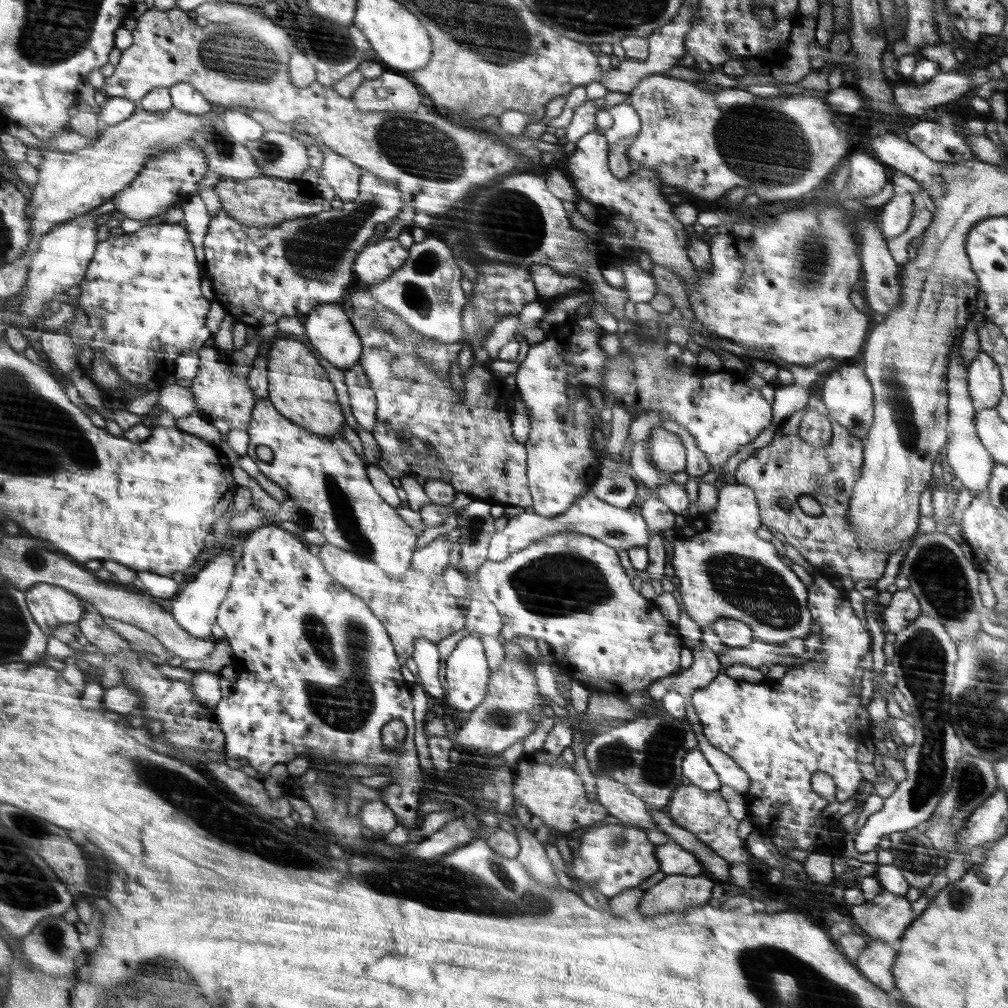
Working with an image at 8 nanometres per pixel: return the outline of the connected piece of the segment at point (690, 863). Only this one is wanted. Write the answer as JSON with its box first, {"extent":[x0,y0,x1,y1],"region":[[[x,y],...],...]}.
{"extent":[656,842,705,876],"region":[[[676,842],[656,845],[656,860],[659,860],[660,870],[667,875],[698,876],[705,872],[698,858]]]}

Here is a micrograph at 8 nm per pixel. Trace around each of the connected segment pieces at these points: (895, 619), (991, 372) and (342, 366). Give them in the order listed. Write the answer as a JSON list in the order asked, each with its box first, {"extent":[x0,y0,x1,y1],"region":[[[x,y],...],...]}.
[{"extent":[880,590,922,634],"region":[[[897,590],[890,604],[882,608],[880,620],[886,623],[886,632],[896,634],[922,614],[919,601],[912,590]]]},{"extent":[968,351,1003,409],"region":[[[979,351],[969,364],[968,388],[975,409],[995,408],[1003,396],[1001,371],[996,361]]]},{"extent":[303,304,363,370],"region":[[[320,304],[303,319],[305,334],[318,354],[328,360],[340,370],[348,370],[359,364],[360,356],[363,356],[363,341],[360,340],[359,333],[355,326],[351,324],[350,316],[338,304]]]}]

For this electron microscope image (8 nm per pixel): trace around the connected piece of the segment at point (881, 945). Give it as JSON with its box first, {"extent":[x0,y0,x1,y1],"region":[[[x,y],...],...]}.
{"extent":[856,940,897,993],"region":[[[872,940],[864,950],[858,955],[858,963],[856,966],[860,968],[860,972],[876,984],[878,988],[882,988],[888,993],[888,990],[894,988],[895,974],[892,967],[895,966],[897,947],[888,942],[880,942],[880,940]]]}

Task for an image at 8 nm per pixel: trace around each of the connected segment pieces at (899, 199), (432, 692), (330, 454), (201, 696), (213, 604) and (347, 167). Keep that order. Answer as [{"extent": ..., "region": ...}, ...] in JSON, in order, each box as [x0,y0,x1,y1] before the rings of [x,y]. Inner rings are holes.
[{"extent":[880,192,913,241],"region":[[[906,192],[902,196],[894,196],[887,201],[880,210],[880,228],[887,241],[900,236],[910,224],[913,218],[913,197]]]},{"extent":[412,637,445,700],"region":[[[420,637],[416,639],[412,660],[418,665],[417,681],[422,684],[426,694],[434,700],[445,696],[442,682],[438,677],[440,672],[440,652],[436,643]]]},{"extent":[248,398,423,580],"region":[[[268,398],[260,399],[254,408],[254,419],[248,426],[249,444],[248,456],[256,462],[260,472],[286,490],[290,498],[302,506],[303,515],[310,514],[310,528],[320,531],[328,544],[342,548],[355,556],[376,562],[392,578],[402,580],[404,574],[411,566],[411,557],[416,551],[416,542],[423,532],[406,525],[406,522],[398,516],[394,507],[384,502],[369,481],[366,464],[356,453],[354,448],[342,436],[318,436],[306,428],[302,428],[295,422],[290,422],[287,417],[278,414],[279,410]],[[268,446],[273,452],[272,460],[262,461],[256,455],[256,447]]]},{"extent":[191,669,229,710],"region":[[[197,669],[196,677],[191,682],[196,698],[210,710],[216,710],[218,704],[224,700],[229,691],[222,671],[212,672],[212,670]]]},{"extent":[172,552,238,639],"region":[[[220,552],[214,560],[201,567],[200,572],[185,583],[182,592],[174,599],[172,613],[176,620],[194,636],[207,639],[219,622],[219,612],[224,601],[231,592],[233,580],[236,578],[238,564],[232,558],[233,552]]]},{"extent":[318,142,363,203],"region":[[[323,142],[318,147],[324,154],[320,176],[328,181],[328,185],[336,192],[336,198],[348,203],[359,195],[359,184],[363,176],[363,168],[348,158],[340,156]]]}]

